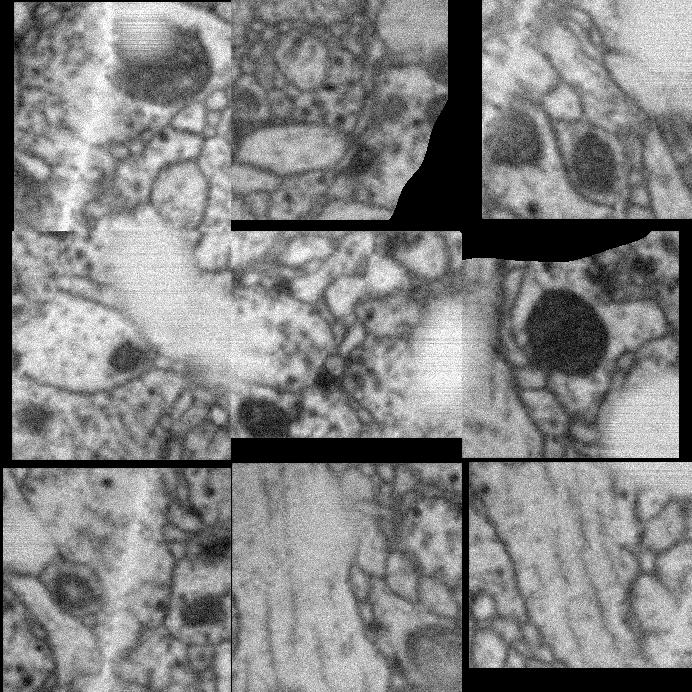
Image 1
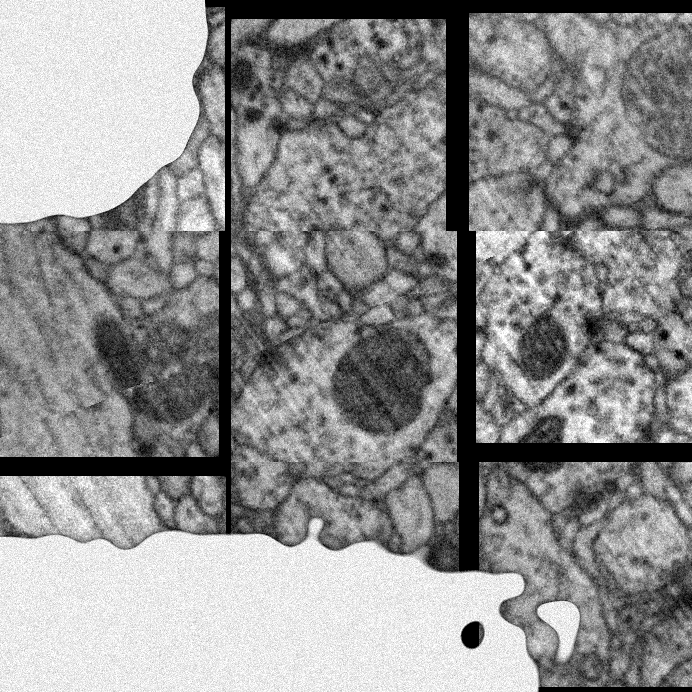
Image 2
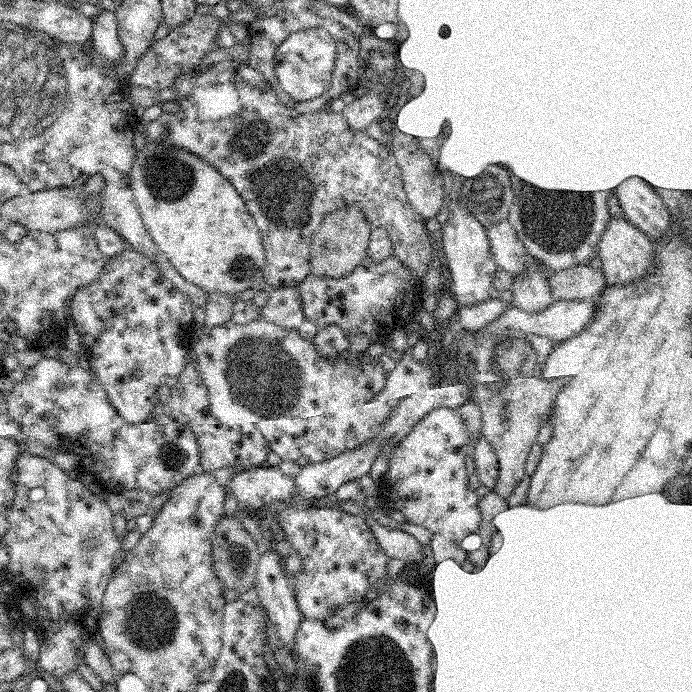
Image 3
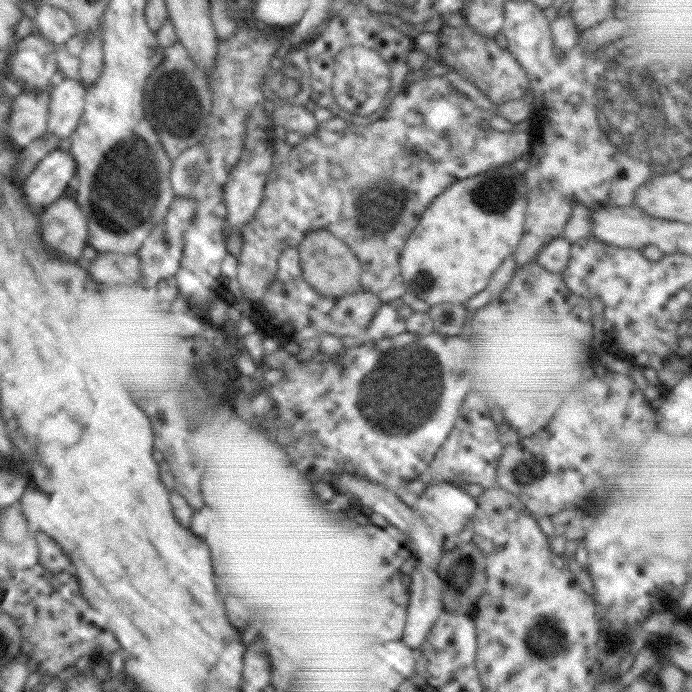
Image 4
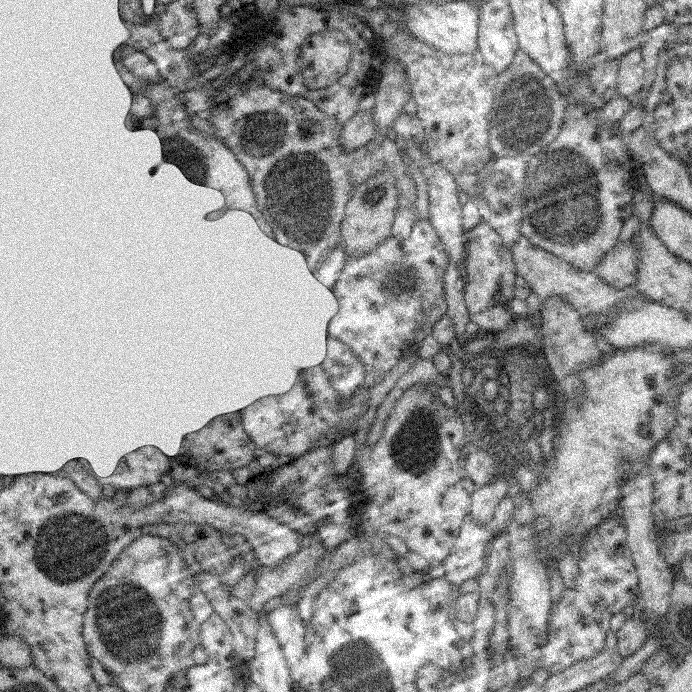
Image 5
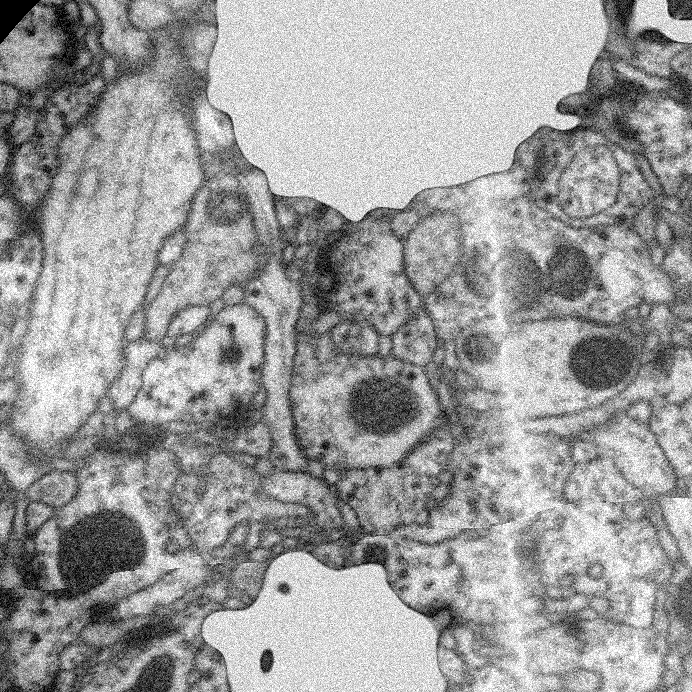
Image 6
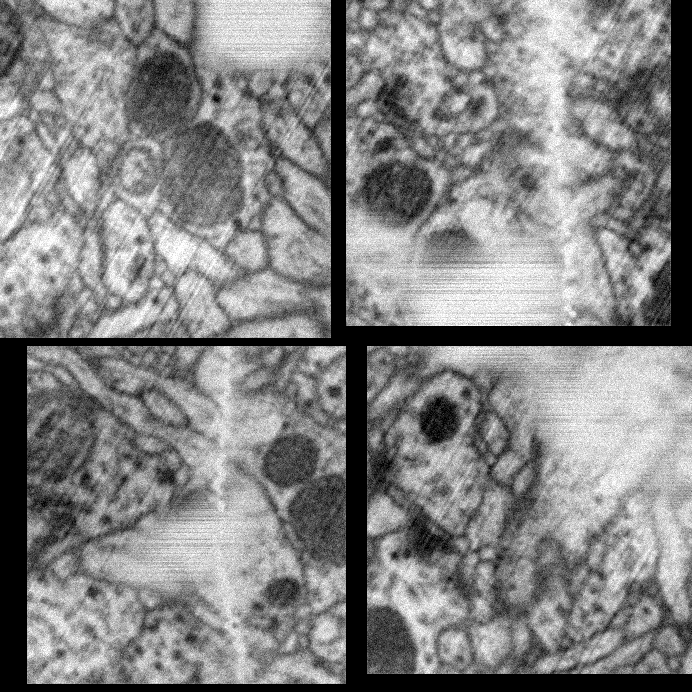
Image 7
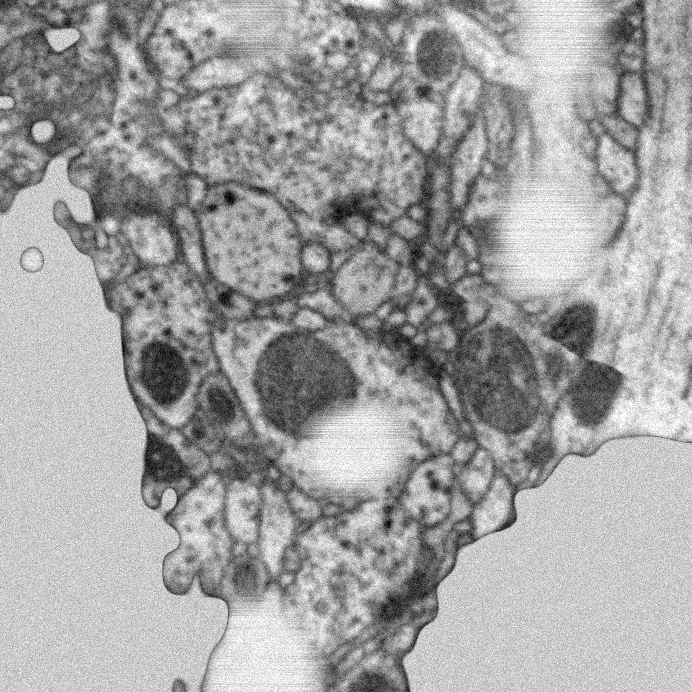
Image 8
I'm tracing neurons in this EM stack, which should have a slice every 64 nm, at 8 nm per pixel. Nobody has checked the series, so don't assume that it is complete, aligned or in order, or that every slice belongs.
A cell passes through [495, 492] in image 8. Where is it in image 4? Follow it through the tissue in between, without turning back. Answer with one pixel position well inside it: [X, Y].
[206, 524]

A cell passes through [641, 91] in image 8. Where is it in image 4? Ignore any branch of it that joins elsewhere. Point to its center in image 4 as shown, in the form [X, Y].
[29, 120]

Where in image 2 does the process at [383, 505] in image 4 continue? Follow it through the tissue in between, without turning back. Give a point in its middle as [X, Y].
[408, 508]

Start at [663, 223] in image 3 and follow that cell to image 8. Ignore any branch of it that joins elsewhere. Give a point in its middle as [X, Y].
[617, 165]

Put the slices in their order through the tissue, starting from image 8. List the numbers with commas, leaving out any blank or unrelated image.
8, 2, 1, 4, 3, 6, 7, 5

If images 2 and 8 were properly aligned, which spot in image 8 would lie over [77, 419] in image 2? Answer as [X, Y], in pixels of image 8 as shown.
[602, 429]

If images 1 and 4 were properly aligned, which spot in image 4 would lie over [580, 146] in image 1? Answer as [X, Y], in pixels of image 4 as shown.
[176, 128]

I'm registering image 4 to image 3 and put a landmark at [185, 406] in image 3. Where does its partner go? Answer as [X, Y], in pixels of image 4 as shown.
[480, 421]

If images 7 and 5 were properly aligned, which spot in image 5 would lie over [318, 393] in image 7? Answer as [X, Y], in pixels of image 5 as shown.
[292, 68]

